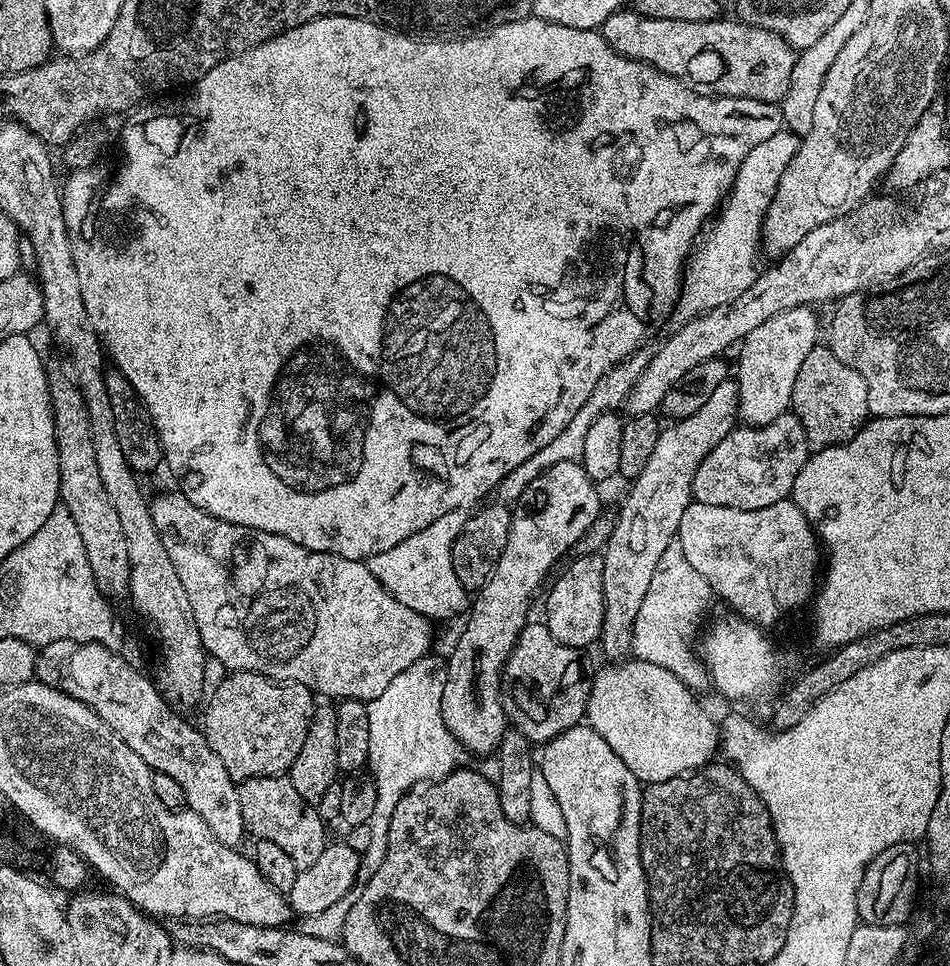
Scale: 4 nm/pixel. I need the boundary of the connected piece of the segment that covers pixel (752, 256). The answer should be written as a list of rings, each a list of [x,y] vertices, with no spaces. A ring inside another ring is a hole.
[[[781,130],[770,134],[766,142],[758,142],[742,162],[732,183],[732,189],[724,197],[718,211],[703,229],[698,243],[693,247],[688,263],[684,266],[680,298],[674,309],[681,321],[687,321],[702,312],[709,312],[718,306],[734,302],[756,281],[758,267],[756,259],[761,259],[762,245],[760,231],[766,210],[778,190],[778,182],[790,166],[794,154],[800,149],[801,137]]]

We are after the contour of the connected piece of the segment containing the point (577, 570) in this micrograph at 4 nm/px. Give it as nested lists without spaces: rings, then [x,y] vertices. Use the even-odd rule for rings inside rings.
[[[580,554],[575,558],[577,560],[569,559],[563,565],[564,573],[556,581],[551,581],[552,589],[544,600],[542,620],[558,642],[588,650],[592,643],[595,645],[599,641],[603,628],[603,555]]]

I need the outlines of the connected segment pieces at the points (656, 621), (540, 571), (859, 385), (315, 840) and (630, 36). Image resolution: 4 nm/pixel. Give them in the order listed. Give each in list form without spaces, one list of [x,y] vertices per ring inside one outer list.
[[[679,542],[670,543],[657,562],[657,569],[634,620],[631,655],[670,670],[670,674],[678,677],[688,688],[700,690],[704,684],[706,686],[707,669],[694,651],[694,641],[700,628],[700,615],[711,606],[712,600],[714,593],[706,578],[686,562],[686,554],[682,554]]]
[[[558,462],[558,466],[550,466],[538,474],[512,508],[506,550],[502,550],[502,558],[498,558],[498,566],[494,566],[483,588],[475,593],[464,633],[457,638],[452,653],[446,656],[448,681],[442,690],[442,718],[465,753],[477,752],[484,756],[500,747],[506,731],[504,700],[500,696],[504,663],[510,658],[520,631],[530,622],[528,603],[535,598],[540,583],[549,579],[548,571],[556,563],[559,565],[569,555],[568,551],[575,549],[592,523],[602,515],[596,488],[597,481],[588,477],[580,463]]]
[[[827,346],[812,348],[810,354],[806,354],[802,366],[798,366],[798,378],[794,378],[790,408],[802,422],[802,430],[806,430],[808,447],[812,450],[838,446],[846,443],[847,440],[852,440],[854,434],[858,434],[858,430],[864,427],[870,416],[866,382],[862,382],[862,374],[846,366],[846,362],[842,362],[842,358],[838,358],[838,354],[834,354]]]
[[[259,776],[258,778],[243,781],[239,785],[239,790],[238,802],[242,802],[242,822],[245,829],[251,835],[253,832],[253,837],[256,840],[275,842],[281,850],[286,850],[286,854],[290,854],[290,858],[294,858],[297,869],[314,866],[314,862],[318,859],[318,854],[322,854],[322,850],[326,846],[326,839],[324,840],[326,821],[320,817],[319,811],[315,807],[310,810],[304,810],[300,806],[300,803],[304,800],[298,800],[298,790],[294,790],[291,780],[284,776]]]
[[[635,10],[612,12],[602,25],[602,35],[606,43],[618,54],[628,60],[640,60],[651,68],[670,74],[675,80],[682,80],[695,91],[706,96],[729,96],[746,98],[767,104],[776,104],[784,99],[794,74],[797,49],[792,48],[781,36],[770,30],[762,30],[753,24],[745,24],[739,19],[724,20],[717,18],[706,22],[682,22],[681,20],[663,20],[646,18]]]

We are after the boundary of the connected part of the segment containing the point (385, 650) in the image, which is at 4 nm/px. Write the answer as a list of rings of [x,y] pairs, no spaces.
[[[179,490],[171,491],[164,492],[161,496],[151,497],[150,505],[154,526],[160,532],[166,554],[170,556],[170,560],[177,568],[178,576],[182,580],[182,587],[186,590],[191,609],[194,612],[194,619],[198,624],[198,633],[204,643],[205,653],[212,660],[216,659],[218,663],[225,664],[228,670],[257,672],[259,676],[267,676],[268,679],[277,682],[295,682],[306,686],[313,694],[320,695],[321,692],[324,696],[338,696],[337,698],[341,701],[367,702],[378,698],[382,694],[382,690],[386,690],[386,686],[390,686],[390,682],[394,682],[394,678],[398,674],[402,674],[402,670],[406,670],[406,666],[414,666],[414,662],[418,662],[418,658],[429,655],[433,651],[433,621],[402,606],[402,602],[398,602],[398,598],[391,596],[382,586],[382,582],[378,582],[378,578],[374,578],[374,574],[370,574],[365,561],[347,560],[325,552],[311,552],[290,542],[290,538],[286,538],[282,534],[270,534],[262,530],[231,524],[222,518],[214,518],[210,514],[206,514],[206,510],[194,506],[194,502],[187,500]]]

